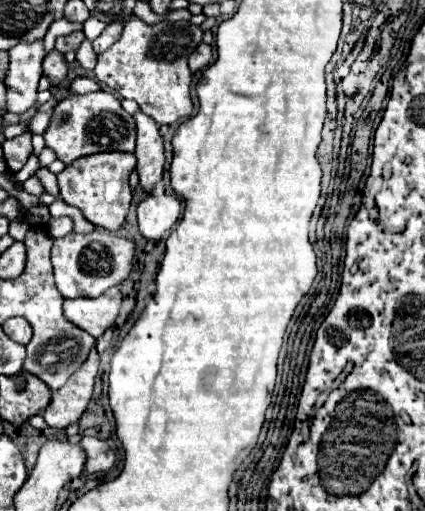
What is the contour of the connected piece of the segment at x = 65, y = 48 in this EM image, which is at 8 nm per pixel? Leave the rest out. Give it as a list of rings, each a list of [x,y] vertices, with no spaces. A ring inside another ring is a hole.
[[[77,30],[77,32],[71,32],[71,34],[67,34],[67,36],[59,36],[57,42],[55,42],[55,48],[57,48],[59,52],[63,52],[63,54],[75,52],[83,40],[85,40],[83,30]]]

